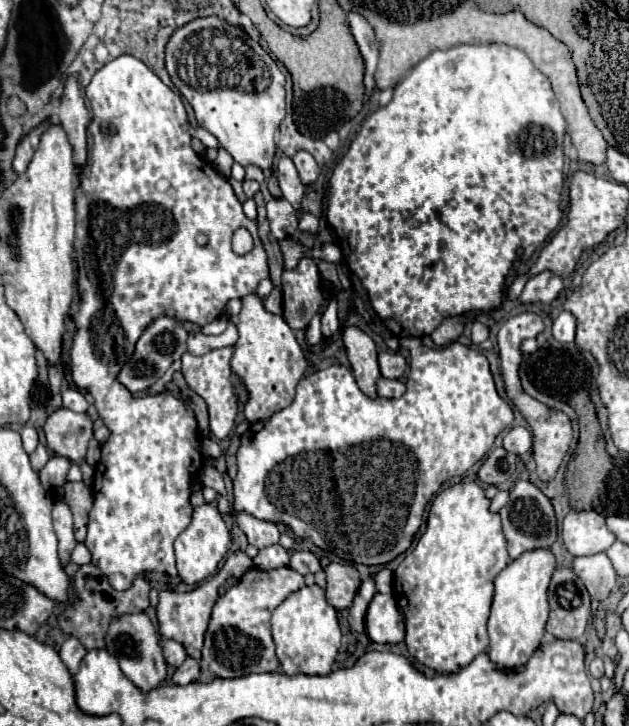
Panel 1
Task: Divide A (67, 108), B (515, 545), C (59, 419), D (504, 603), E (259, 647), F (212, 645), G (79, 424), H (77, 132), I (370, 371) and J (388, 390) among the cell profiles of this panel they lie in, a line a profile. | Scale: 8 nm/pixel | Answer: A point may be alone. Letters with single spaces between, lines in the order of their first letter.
A H
B
C G
D
E F
I
J

